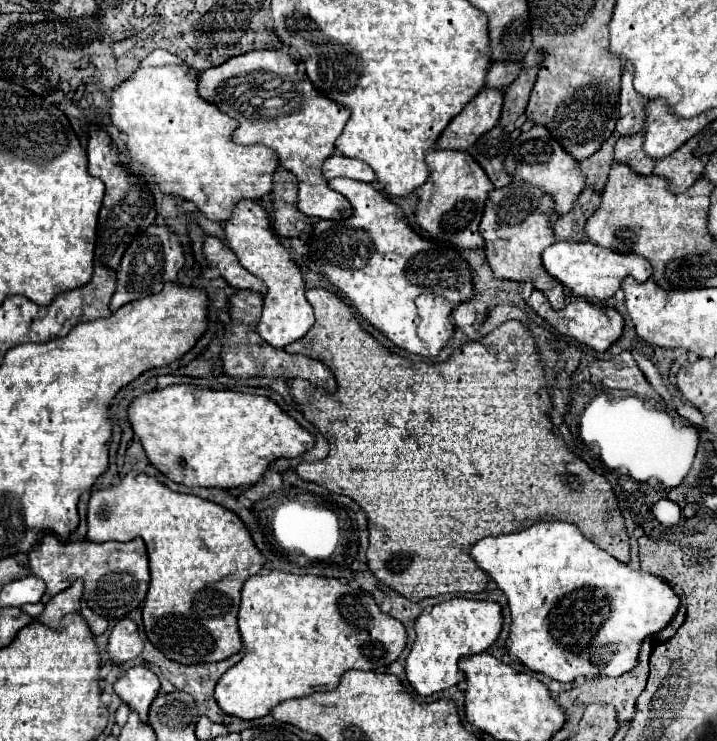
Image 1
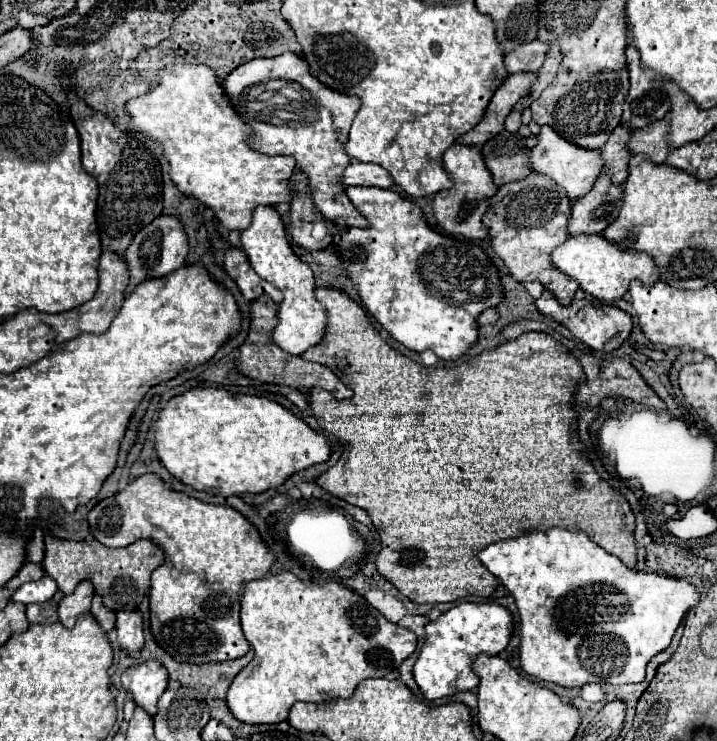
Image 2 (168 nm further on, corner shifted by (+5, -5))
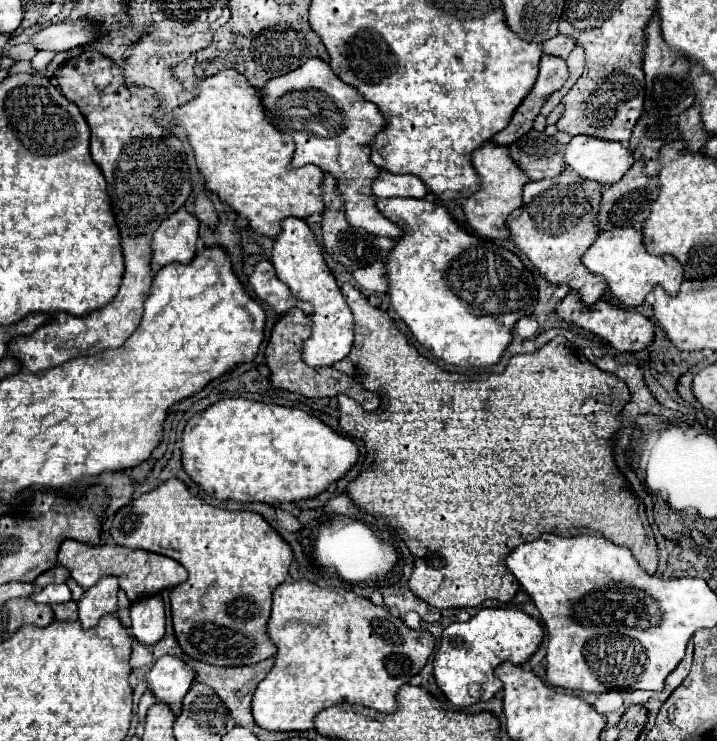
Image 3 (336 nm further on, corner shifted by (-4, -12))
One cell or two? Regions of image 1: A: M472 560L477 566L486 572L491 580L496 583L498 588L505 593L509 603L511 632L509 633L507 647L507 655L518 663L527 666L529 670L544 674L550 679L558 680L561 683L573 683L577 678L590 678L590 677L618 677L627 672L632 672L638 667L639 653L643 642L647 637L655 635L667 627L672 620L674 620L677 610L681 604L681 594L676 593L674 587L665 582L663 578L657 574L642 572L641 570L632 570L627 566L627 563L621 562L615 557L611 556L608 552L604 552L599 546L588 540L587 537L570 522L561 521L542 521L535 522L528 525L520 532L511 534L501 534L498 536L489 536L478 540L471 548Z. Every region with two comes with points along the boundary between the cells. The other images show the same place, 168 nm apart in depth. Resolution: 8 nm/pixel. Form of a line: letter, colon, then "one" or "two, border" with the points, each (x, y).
A: one

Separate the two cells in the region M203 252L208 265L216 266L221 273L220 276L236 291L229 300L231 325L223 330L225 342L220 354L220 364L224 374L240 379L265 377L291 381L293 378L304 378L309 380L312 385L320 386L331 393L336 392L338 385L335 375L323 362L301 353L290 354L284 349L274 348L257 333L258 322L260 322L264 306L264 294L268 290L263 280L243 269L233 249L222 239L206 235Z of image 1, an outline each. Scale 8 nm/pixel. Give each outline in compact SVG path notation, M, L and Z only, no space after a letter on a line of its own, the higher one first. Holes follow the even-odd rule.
M206 235L203 252L208 265L216 266L221 273L220 276L235 291L253 290L253 292L259 292L261 295L267 292L268 289L263 280L243 269L235 252L224 240Z
M237 290L229 300L229 311L232 318L231 325L223 330L224 346L220 354L221 369L224 374L233 378L248 379L265 377L291 381L293 378L309 380L312 385L324 388L328 392L336 392L338 385L332 370L319 362L301 353L290 354L284 349L277 349L268 344L257 333L264 306L264 295L253 290Z

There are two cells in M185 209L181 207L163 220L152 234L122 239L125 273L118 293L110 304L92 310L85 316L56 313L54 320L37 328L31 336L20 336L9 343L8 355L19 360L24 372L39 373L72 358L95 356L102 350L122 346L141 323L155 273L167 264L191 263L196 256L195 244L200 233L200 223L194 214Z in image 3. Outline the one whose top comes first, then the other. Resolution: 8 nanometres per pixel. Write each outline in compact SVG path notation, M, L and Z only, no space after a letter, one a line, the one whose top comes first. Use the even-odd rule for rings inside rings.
M181 207L152 233L151 269L156 273L167 264L188 264L196 256L200 223L194 214Z
M152 235L123 238L122 247L125 273L118 293L110 304L92 310L85 316L56 313L54 320L37 328L31 336L20 336L9 343L8 355L19 360L24 372L39 373L72 358L95 356L102 350L119 348L139 327L155 277L151 269Z

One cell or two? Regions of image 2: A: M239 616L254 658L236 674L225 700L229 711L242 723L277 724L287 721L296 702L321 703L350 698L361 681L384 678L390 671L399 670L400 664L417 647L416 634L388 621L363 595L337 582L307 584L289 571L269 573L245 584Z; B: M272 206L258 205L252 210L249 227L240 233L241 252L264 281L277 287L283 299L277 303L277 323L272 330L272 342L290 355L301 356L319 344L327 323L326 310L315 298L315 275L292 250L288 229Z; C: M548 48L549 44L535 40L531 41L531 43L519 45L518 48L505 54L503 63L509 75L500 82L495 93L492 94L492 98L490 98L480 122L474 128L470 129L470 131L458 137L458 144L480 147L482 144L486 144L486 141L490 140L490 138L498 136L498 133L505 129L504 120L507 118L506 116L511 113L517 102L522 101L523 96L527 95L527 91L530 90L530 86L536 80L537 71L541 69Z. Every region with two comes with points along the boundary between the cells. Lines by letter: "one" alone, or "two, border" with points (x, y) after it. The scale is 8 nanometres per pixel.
A: one
B: one
C: two, border (536, 73), (516, 72), (509, 74)

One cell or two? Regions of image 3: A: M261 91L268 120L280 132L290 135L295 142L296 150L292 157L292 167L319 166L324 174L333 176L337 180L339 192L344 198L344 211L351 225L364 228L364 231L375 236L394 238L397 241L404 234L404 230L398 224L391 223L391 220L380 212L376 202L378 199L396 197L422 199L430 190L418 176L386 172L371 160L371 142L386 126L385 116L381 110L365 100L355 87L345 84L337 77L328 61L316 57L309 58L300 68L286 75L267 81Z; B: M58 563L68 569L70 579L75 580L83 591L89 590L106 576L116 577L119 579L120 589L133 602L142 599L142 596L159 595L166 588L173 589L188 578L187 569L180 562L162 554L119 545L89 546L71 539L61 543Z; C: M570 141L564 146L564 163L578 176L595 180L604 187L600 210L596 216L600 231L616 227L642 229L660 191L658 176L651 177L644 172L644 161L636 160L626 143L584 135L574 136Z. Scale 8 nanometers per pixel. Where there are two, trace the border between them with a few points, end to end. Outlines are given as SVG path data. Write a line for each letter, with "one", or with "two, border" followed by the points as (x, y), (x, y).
A: two, border (382, 170), (371, 185), (372, 192), (378, 198)
B: one
C: two, border (636, 160), (617, 181), (604, 187)

